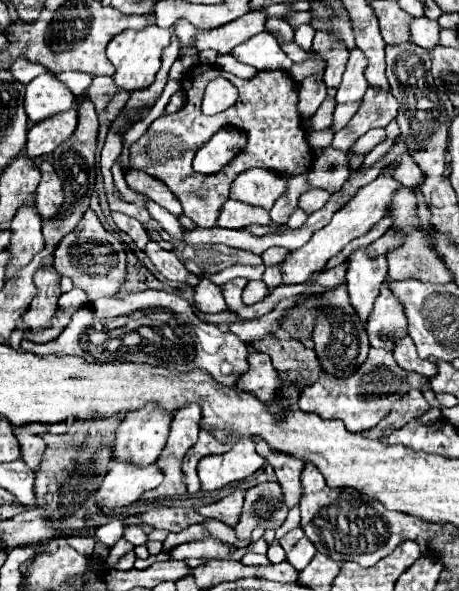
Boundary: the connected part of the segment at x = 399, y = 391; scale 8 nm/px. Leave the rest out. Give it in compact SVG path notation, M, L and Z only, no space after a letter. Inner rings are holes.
M369 350L369 358L357 368L355 374L347 378L335 378L331 374L323 374L313 386L303 388L299 396L299 408L321 416L323 420L343 420L349 432L365 432L375 428L381 418L385 418L393 410L393 402L405 396L411 390L407 384L407 372L397 366L395 358L387 350ZM391 396L391 402L385 398Z

